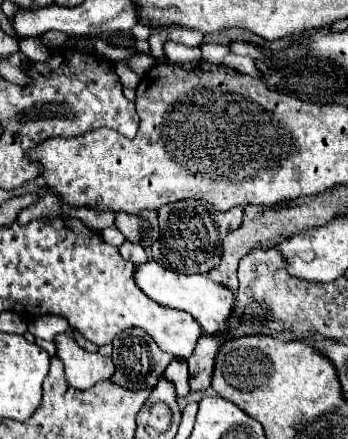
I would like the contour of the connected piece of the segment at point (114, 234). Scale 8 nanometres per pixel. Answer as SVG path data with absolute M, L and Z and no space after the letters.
M116 227L106 228L101 233L107 243L116 247L119 247L125 241L124 235Z

